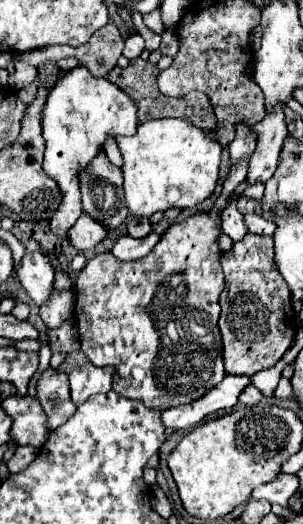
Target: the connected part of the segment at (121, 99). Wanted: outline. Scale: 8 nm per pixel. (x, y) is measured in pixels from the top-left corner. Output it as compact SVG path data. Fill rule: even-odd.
M76 67L62 75L48 93L42 111L42 137L46 141L42 169L62 191L62 203L50 219L50 231L54 235L64 237L82 215L80 169L86 169L98 151L104 149L106 137L116 139L118 135L134 135L140 125L136 111L136 103L126 93L108 79L94 79L86 67Z

